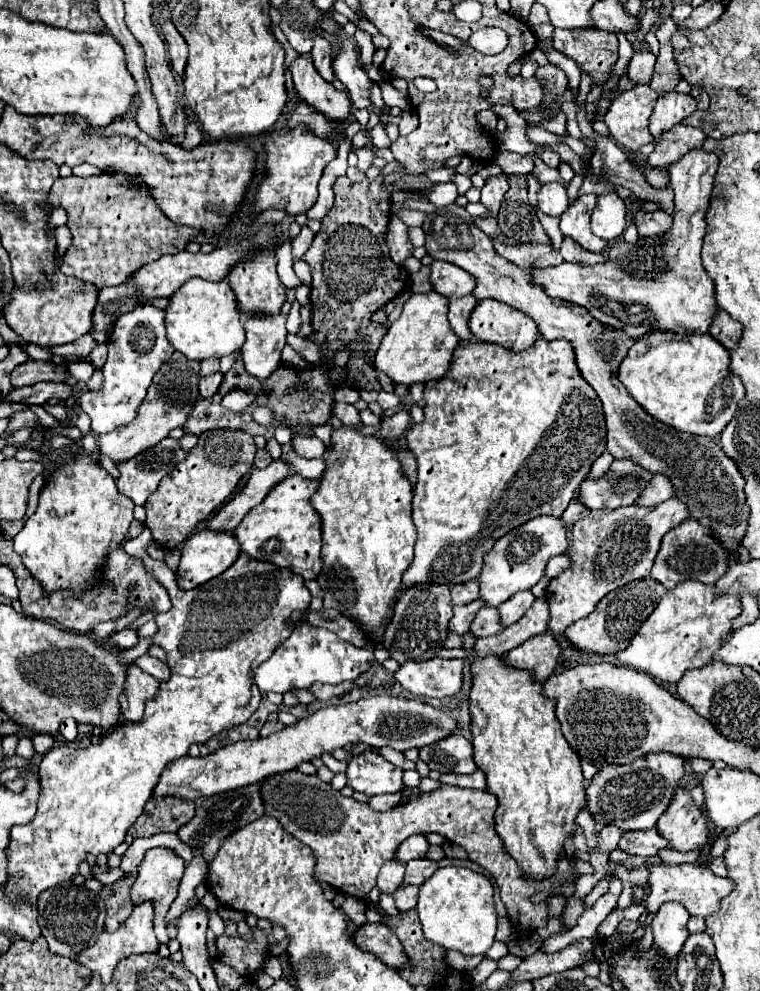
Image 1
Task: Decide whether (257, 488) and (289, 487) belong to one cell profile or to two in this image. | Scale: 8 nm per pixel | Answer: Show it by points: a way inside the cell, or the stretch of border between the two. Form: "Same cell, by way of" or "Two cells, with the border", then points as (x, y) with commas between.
Two cells, with the border (233, 533), (236, 526), (244, 519), (244, 516), (252, 508), (258, 506), (276, 484), (279, 484), (286, 476), (293, 473)

